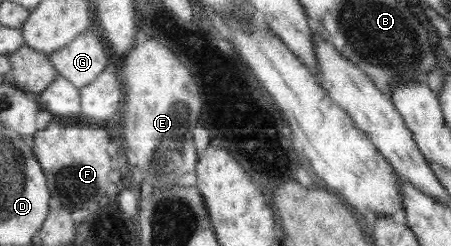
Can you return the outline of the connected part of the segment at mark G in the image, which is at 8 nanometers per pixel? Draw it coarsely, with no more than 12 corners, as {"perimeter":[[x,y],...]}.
{"perimeter":[[90,28],[51,60],[81,90],[107,71],[107,42]]}

